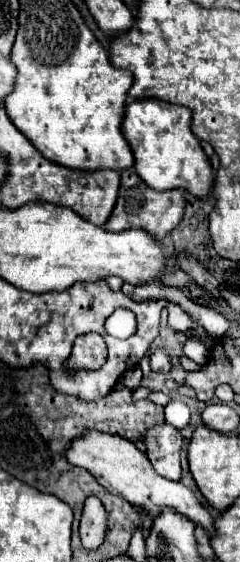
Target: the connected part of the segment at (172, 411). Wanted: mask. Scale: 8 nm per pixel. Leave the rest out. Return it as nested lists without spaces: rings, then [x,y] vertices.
[[[170,399],[170,403],[164,407],[164,413],[166,413],[166,423],[170,423],[178,429],[186,427],[190,421],[190,409],[180,399]]]

